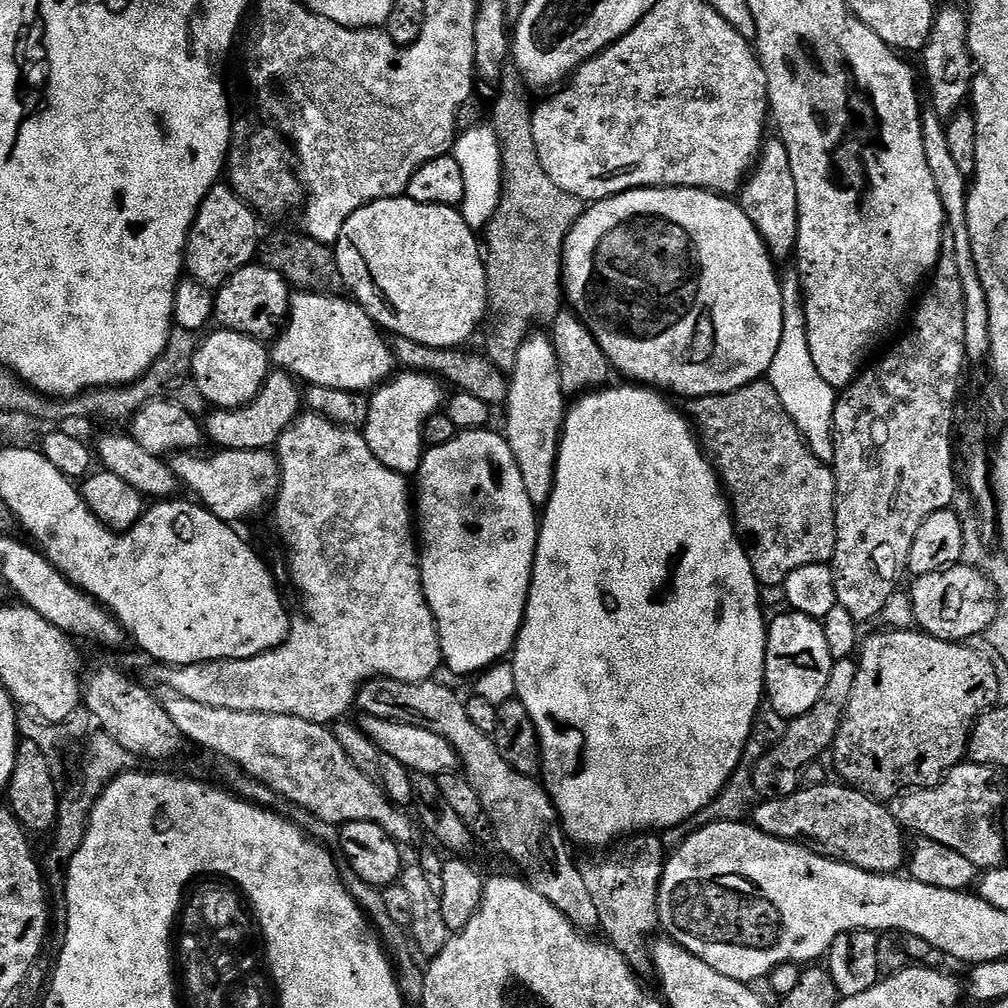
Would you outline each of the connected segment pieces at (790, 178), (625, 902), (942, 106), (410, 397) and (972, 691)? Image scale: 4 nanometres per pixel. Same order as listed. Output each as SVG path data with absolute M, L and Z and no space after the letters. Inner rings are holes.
M768 138L763 141L760 155L742 185L738 203L746 210L777 261L783 262L787 256L789 259L795 253L798 238L798 186L794 186L794 170L790 170L790 154L783 140Z
M652 830L629 835L608 850L613 852L605 851L601 860L583 869L584 881L594 898L594 906L598 908L599 927L604 928L605 932L603 935L627 958L628 965L637 974L644 974L647 968L649 971L653 967L648 932L657 931L658 928L656 885L660 883L662 865L666 859L666 848L664 852L664 844L656 836L659 835Z
M963 7L944 8L932 18L932 29L922 49L924 76L928 79L928 92L932 95L931 111L941 118L952 116L970 96L974 75L972 51L968 48L968 14Z
M407 370L400 374L393 375L371 393L369 418L362 431L370 450L374 450L383 464L389 464L397 472L416 474L420 471L420 461L426 451L428 420L441 411L446 392L440 389L441 381L433 375Z
M923 630L916 632L876 632L873 636L865 635L858 648L858 659L856 660L856 677L854 686L850 690L848 705L840 725L832 739L830 757L836 763L840 771L839 779L843 783L859 788L867 796L879 798L881 801L891 801L893 796L899 796L905 790L931 786L947 776L948 772L961 763L968 756L968 738L972 734L972 726L977 719L984 715L989 708L993 707L1000 699L1000 687L998 686L998 674L994 670L991 659L983 656L976 648L971 648L971 643L957 642L955 640L943 640L937 636L929 636Z

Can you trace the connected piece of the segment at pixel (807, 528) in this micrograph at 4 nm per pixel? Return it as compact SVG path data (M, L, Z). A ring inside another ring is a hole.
M761 378L752 384L747 384L738 390L727 392L721 396L701 396L693 399L691 404L691 419L698 425L699 435L703 437L706 444L706 439L708 439L709 445L707 444L707 447L710 449L710 452L710 447L712 447L713 453L711 452L711 455L714 457L715 467L722 473L723 483L730 489L730 507L734 513L739 535L742 537L748 549L748 557L752 563L752 569L756 572L757 581L764 586L767 586L767 584L780 586L783 585L784 580L791 572L798 570L798 566L828 564L836 549L836 478L831 467L825 461L819 460L808 449L808 443L802 438L798 426L794 426L790 414L786 414L786 410L782 406L782 398L778 398L774 386L769 384L767 379Z

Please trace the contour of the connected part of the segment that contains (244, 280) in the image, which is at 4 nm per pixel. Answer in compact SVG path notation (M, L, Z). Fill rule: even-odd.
M259 262L239 268L215 293L214 320L220 328L257 338L271 337L288 319L290 285L282 274L265 268ZM272 332L272 333L271 333Z

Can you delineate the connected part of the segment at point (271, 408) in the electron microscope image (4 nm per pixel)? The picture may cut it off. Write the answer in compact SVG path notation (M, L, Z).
M276 370L264 381L264 385L251 400L239 406L224 406L219 410L212 410L208 421L203 421L202 428L207 439L213 440L221 449L268 450L279 441L280 435L292 423L298 412L296 407L300 408L301 404L301 385L291 372Z

